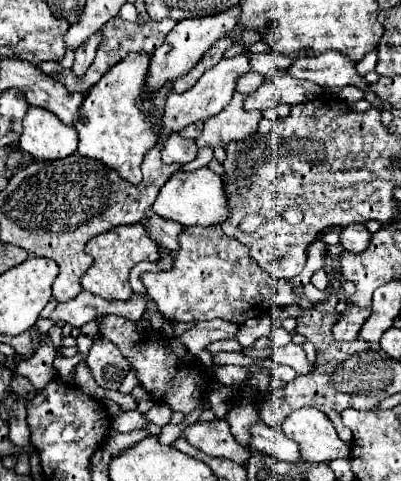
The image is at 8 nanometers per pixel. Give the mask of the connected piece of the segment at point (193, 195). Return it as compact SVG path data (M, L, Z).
M200 168L196 172L186 172L186 170L176 172L160 188L158 198L152 204L152 212L164 220L178 222L186 228L190 228L190 226L218 226L230 216L222 180L210 168Z

